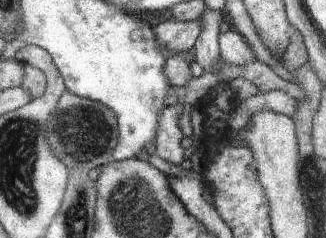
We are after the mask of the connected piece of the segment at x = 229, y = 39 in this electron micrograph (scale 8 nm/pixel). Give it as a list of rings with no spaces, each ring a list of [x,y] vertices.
[[[235,28],[223,29],[220,32],[218,46],[222,60],[228,64],[246,66],[246,64],[257,60],[247,39],[240,35]]]

